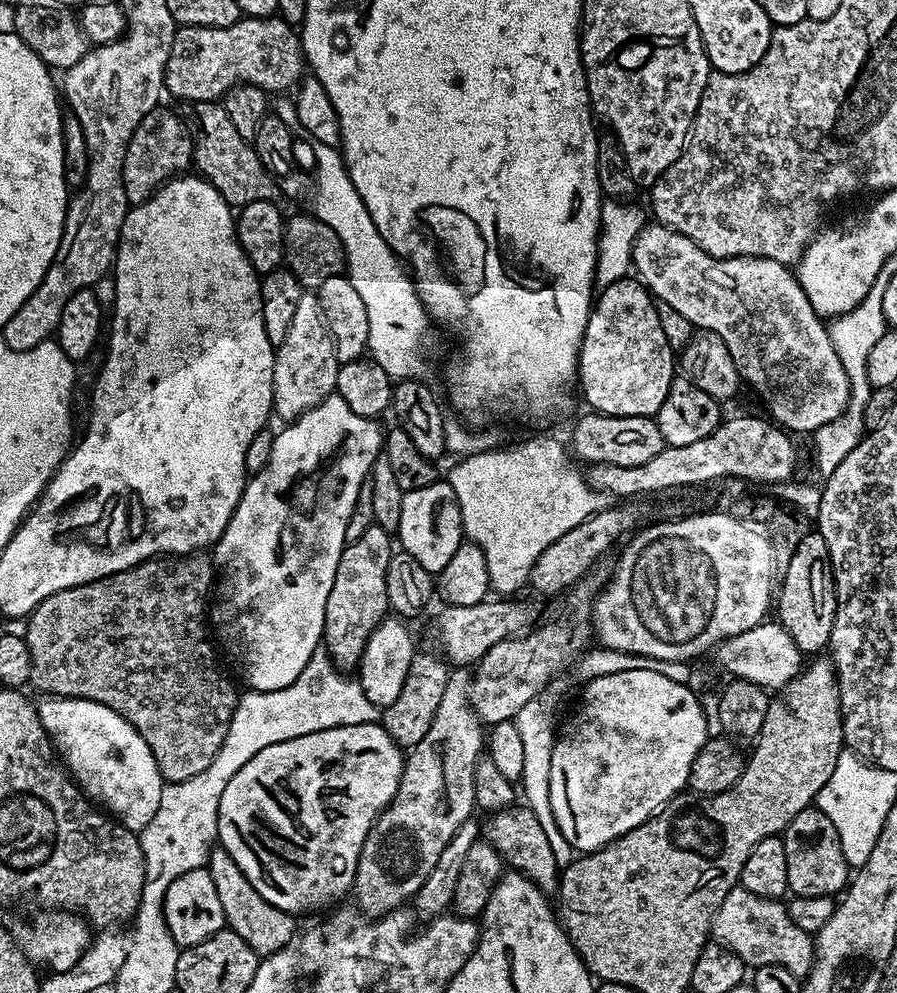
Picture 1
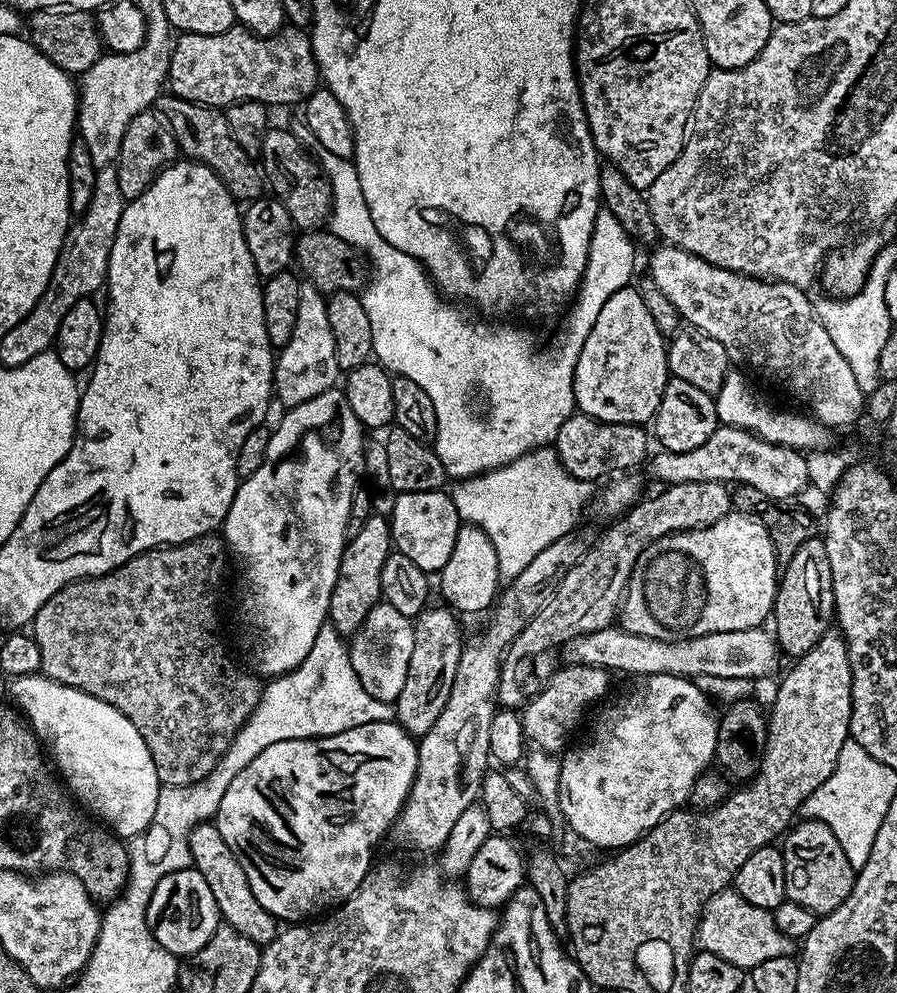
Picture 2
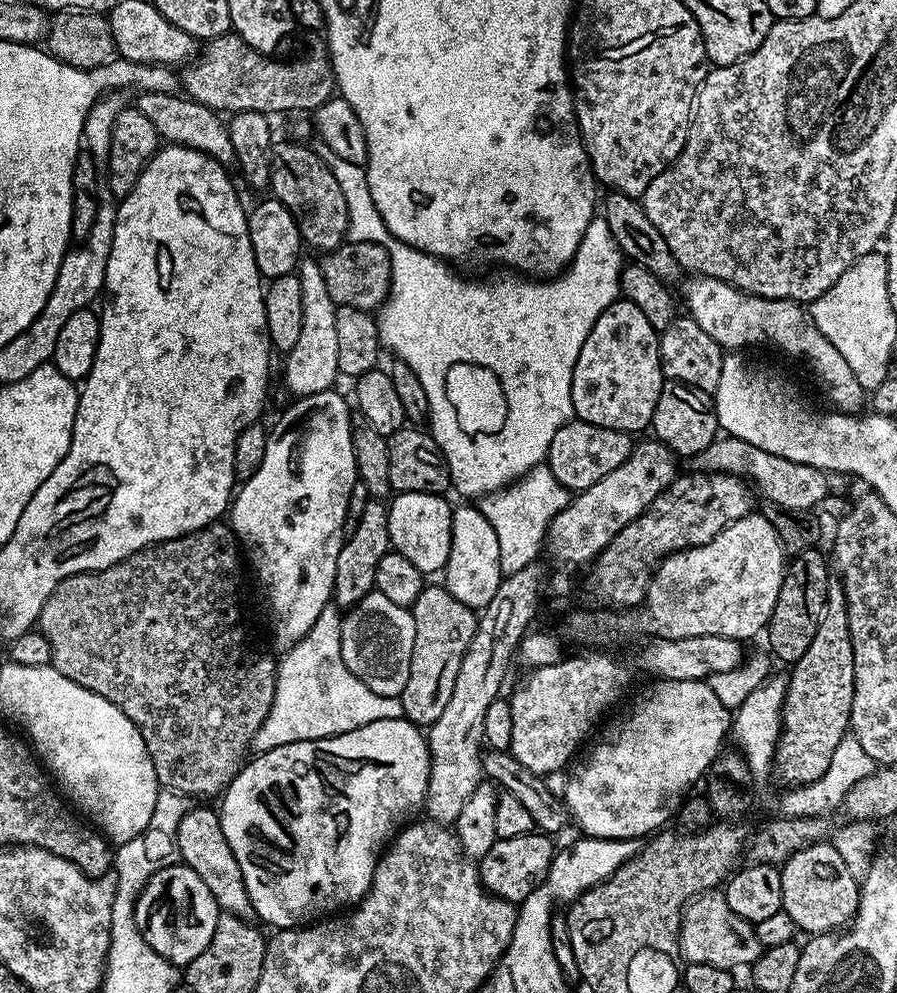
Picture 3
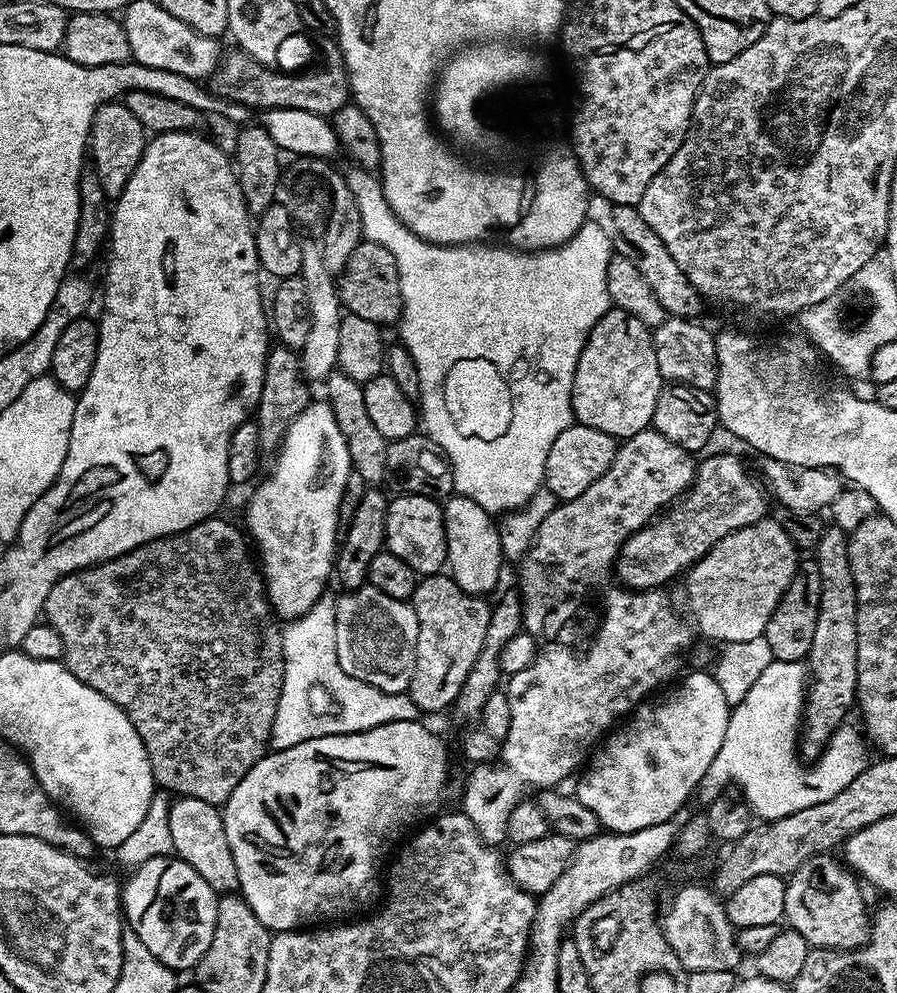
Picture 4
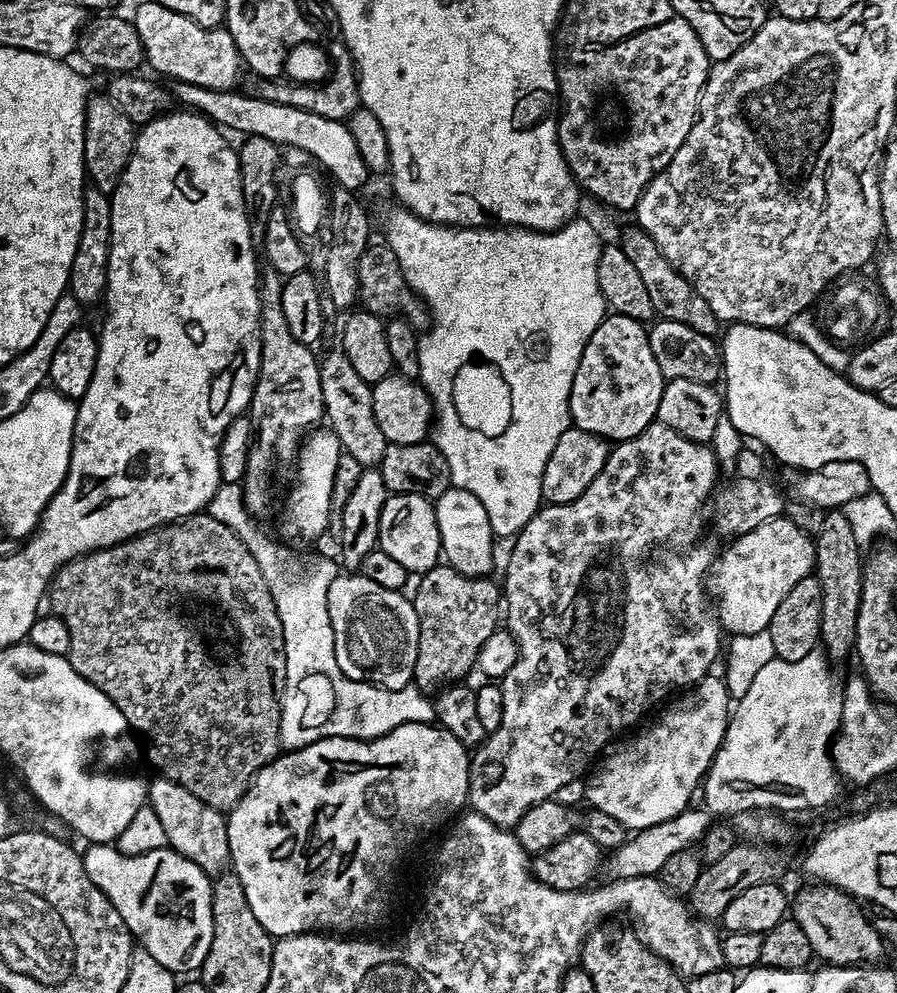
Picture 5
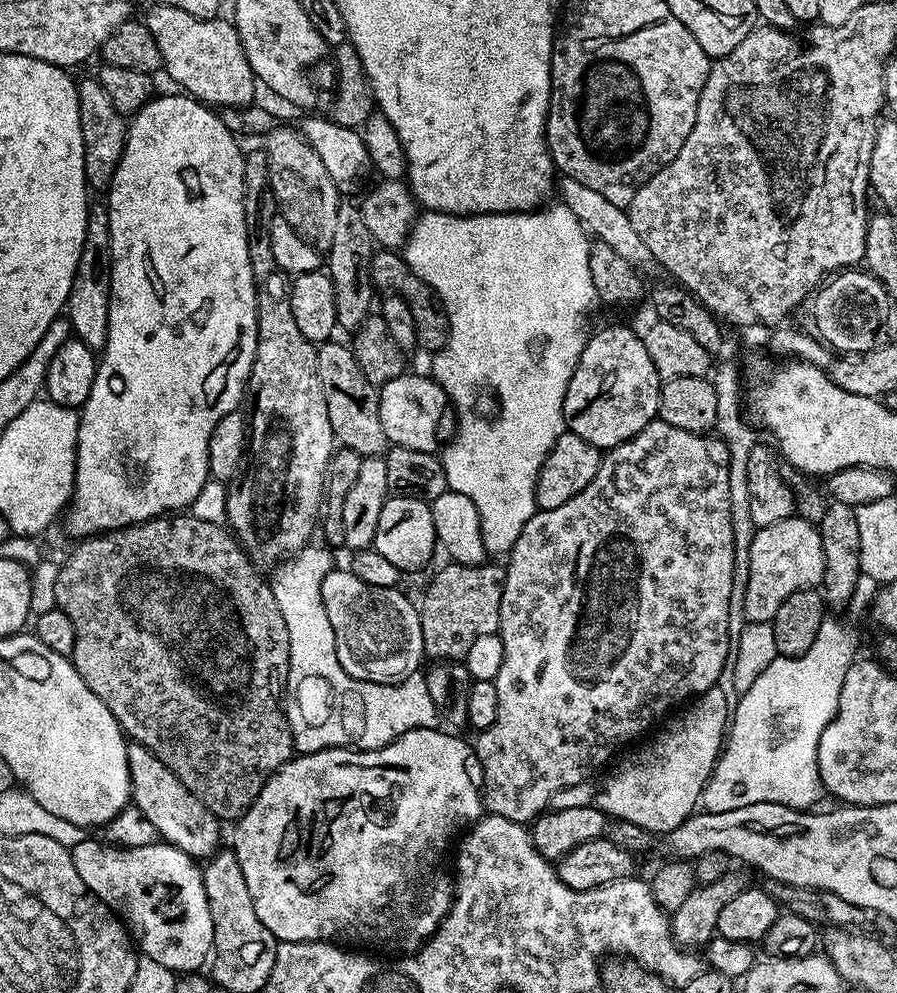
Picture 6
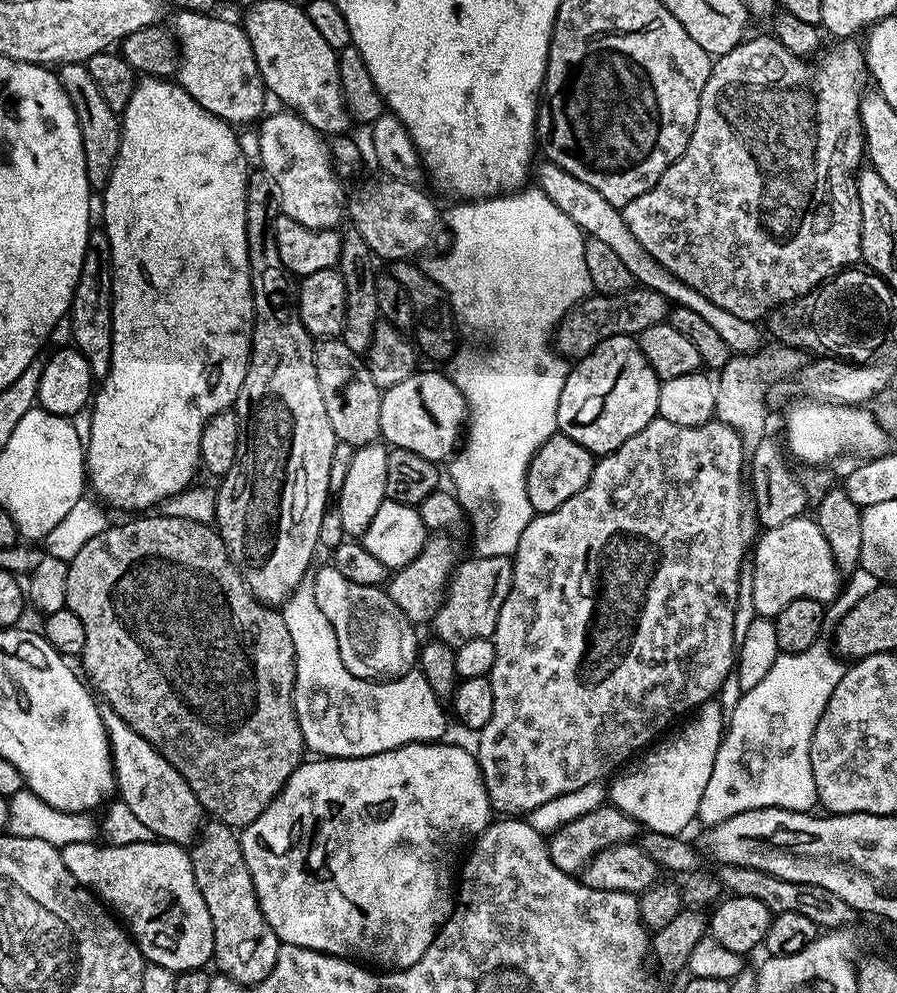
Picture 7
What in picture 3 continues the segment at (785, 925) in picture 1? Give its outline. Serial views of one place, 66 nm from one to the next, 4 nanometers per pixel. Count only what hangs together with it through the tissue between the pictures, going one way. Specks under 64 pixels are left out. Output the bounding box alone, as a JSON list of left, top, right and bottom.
[680,891,761,970]

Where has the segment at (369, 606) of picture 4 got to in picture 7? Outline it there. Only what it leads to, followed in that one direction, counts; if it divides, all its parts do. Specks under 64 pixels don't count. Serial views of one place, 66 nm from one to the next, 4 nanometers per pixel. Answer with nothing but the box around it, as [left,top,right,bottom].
[312,566,422,682]

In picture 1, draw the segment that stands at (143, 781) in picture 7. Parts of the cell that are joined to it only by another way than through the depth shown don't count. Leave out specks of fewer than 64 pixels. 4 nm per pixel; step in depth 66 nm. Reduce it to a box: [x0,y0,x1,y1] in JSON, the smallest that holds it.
[207,846,298,958]

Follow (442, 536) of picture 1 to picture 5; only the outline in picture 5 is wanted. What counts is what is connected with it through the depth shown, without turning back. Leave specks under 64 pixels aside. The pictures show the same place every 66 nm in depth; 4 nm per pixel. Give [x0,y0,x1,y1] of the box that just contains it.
[378,492,442,574]

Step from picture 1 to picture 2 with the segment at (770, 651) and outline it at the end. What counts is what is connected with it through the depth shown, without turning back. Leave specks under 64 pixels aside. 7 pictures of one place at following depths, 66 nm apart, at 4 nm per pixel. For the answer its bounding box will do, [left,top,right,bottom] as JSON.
[558,626,778,682]

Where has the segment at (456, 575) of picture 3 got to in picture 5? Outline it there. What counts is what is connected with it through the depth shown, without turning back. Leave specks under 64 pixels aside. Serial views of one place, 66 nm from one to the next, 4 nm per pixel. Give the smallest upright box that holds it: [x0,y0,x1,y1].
[434,486,498,576]

